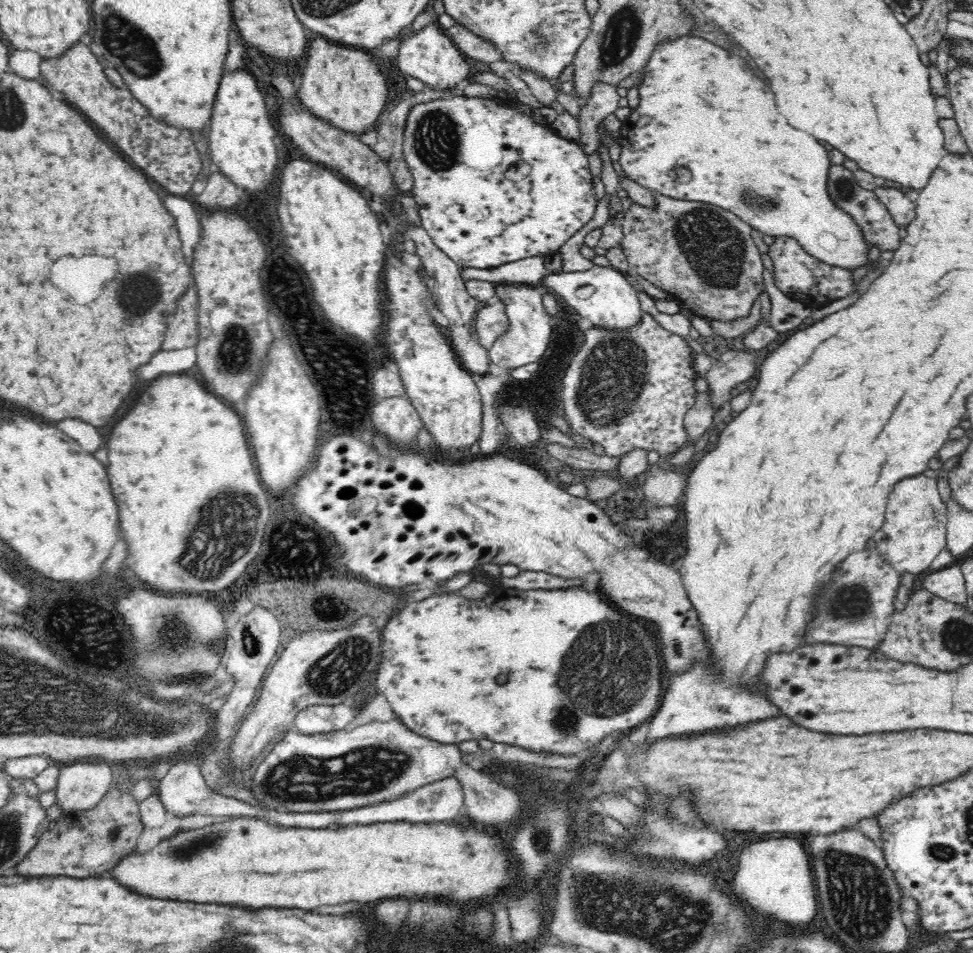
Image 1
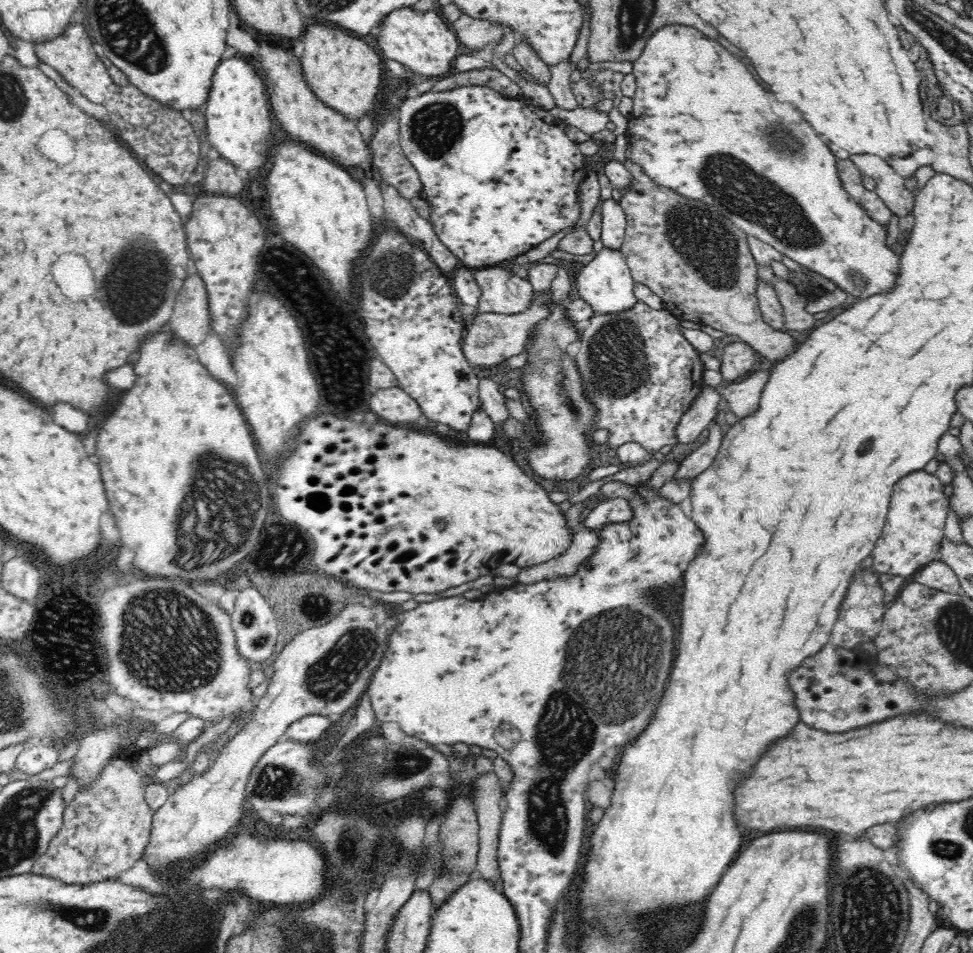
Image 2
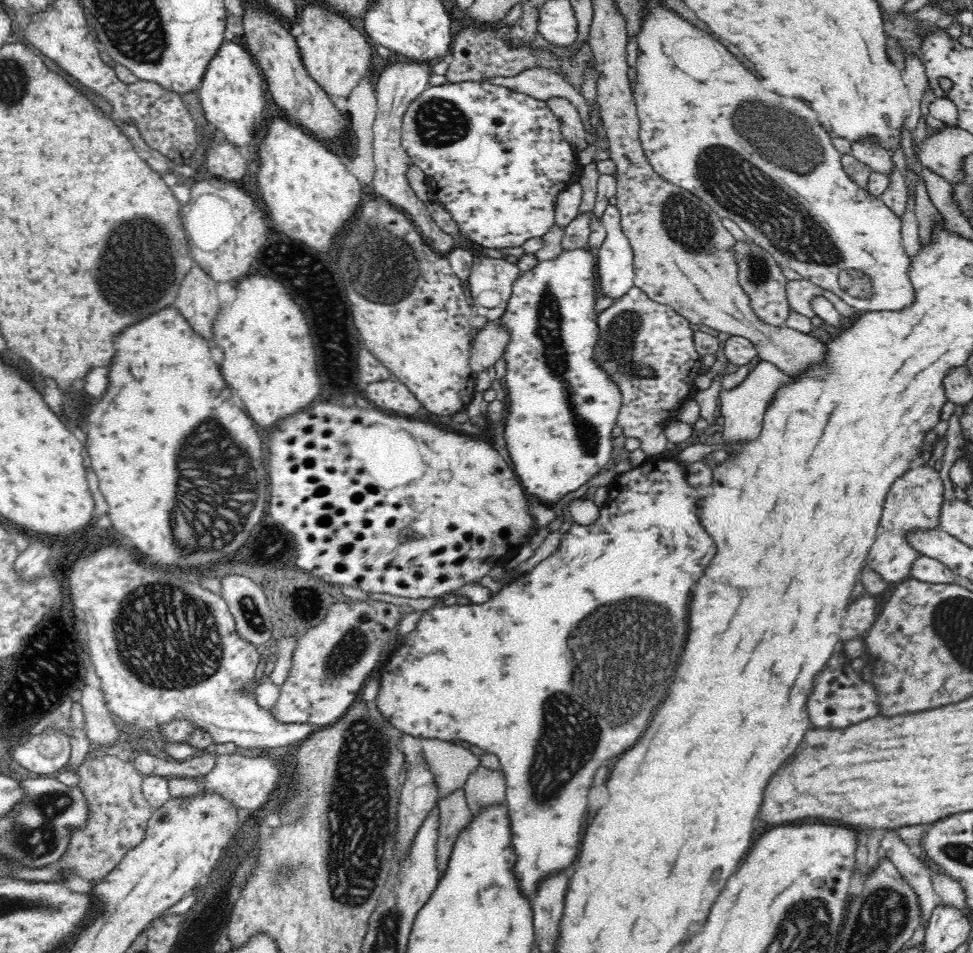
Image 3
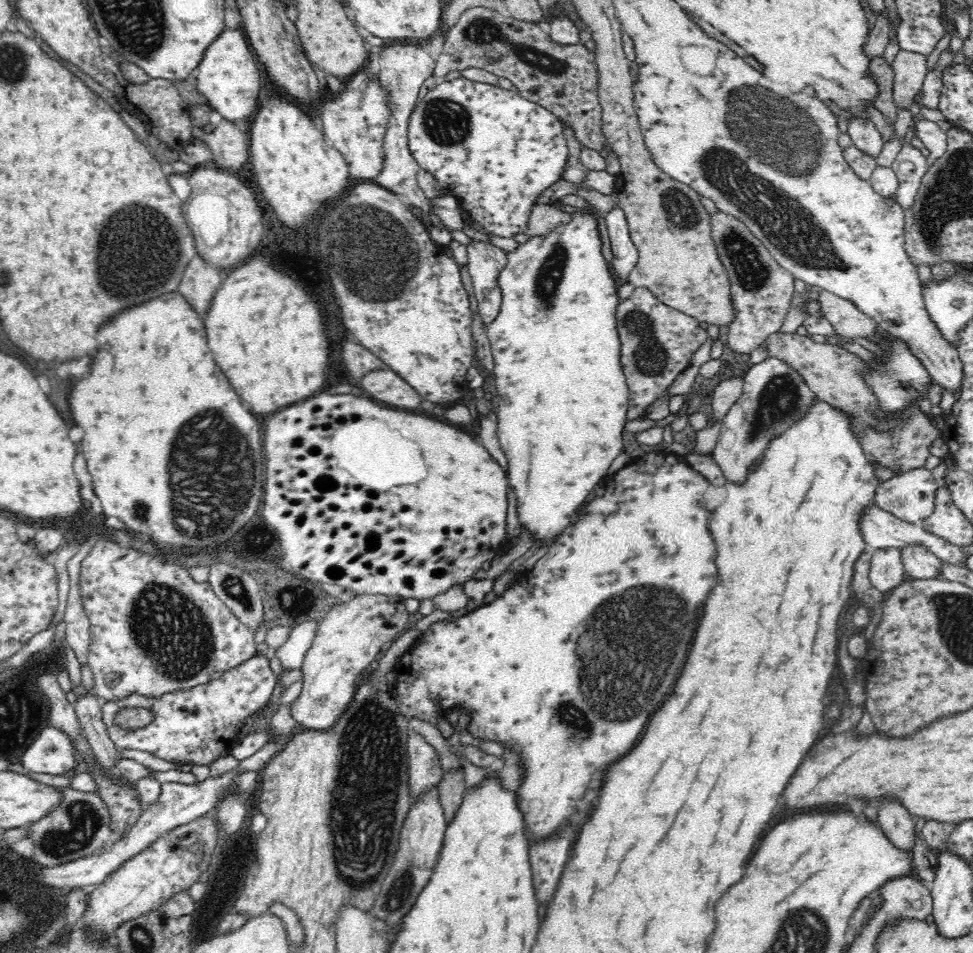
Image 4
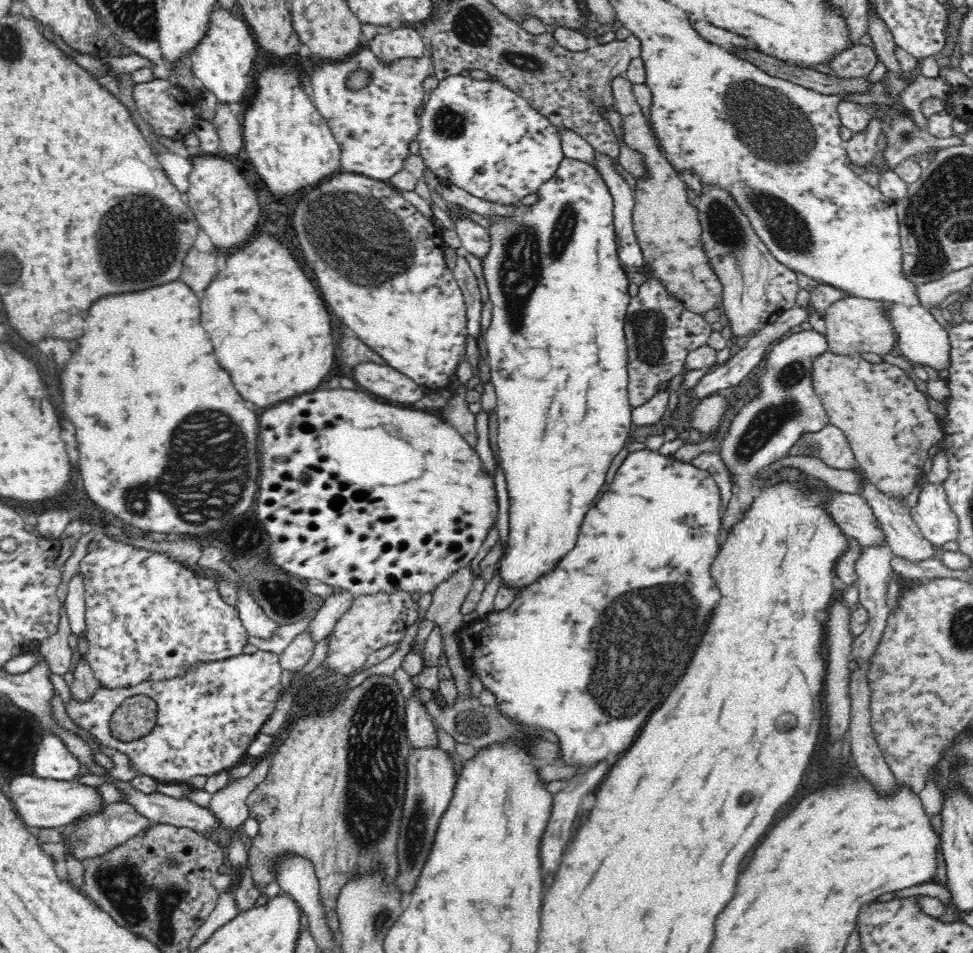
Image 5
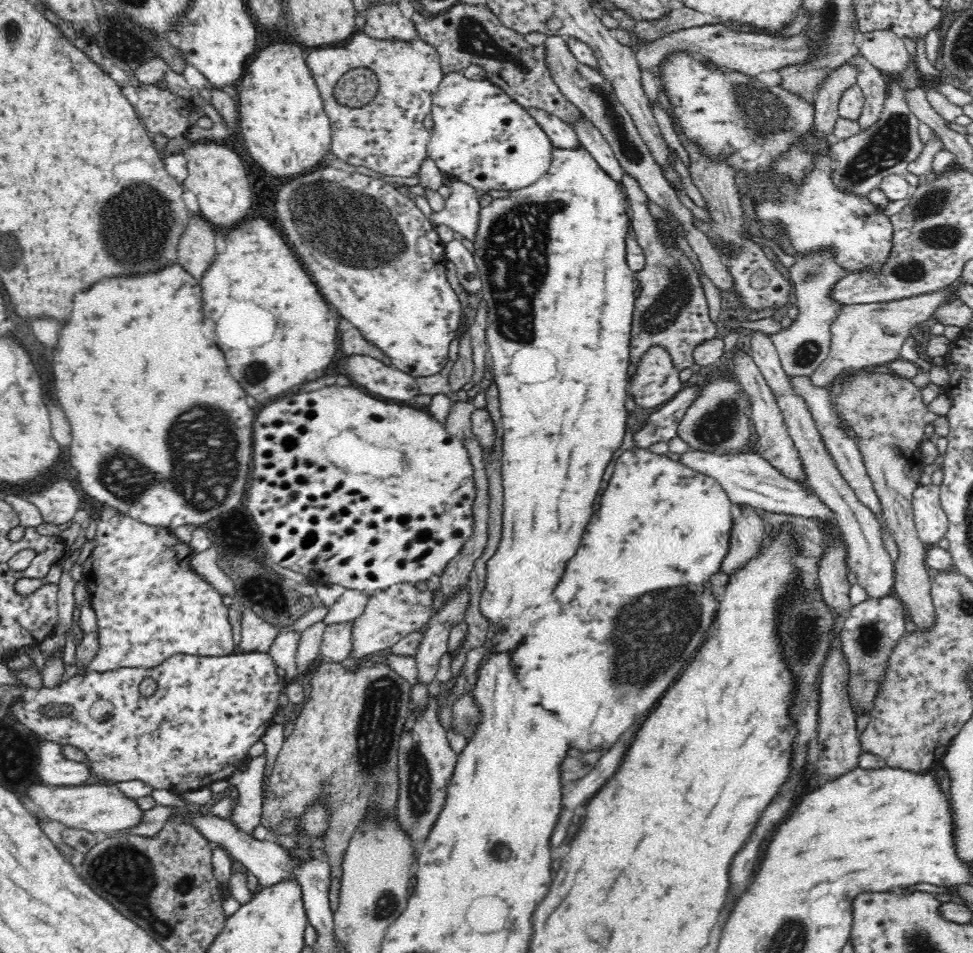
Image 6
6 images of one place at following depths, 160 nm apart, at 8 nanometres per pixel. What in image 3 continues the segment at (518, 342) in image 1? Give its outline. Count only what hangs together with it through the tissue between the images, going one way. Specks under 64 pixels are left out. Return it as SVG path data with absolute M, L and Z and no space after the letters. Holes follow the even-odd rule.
M474 255L473 265L467 281L468 286L470 286L471 302L476 307L475 313L486 316L487 320L501 319L513 291L512 285L520 275L521 271L518 269L518 265L503 259Z

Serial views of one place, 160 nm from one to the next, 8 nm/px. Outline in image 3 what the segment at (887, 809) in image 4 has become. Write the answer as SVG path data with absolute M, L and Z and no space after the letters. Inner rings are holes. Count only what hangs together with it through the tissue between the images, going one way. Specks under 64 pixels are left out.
M894 829L886 830L886 836L882 840L882 848L904 880L914 889L918 897L918 905L921 911L921 925L928 926L930 916L937 906L937 895L932 887L932 880L928 869L920 861L915 851L910 851L906 843L900 841L900 837L894 833Z

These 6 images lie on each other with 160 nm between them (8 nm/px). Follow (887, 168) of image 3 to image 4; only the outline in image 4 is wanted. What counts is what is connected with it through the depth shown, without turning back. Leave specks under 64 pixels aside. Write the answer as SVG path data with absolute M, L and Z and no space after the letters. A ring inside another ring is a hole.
M852 119L847 134L851 138L852 146L858 148L862 153L874 157L874 159L879 158L885 142L872 121Z

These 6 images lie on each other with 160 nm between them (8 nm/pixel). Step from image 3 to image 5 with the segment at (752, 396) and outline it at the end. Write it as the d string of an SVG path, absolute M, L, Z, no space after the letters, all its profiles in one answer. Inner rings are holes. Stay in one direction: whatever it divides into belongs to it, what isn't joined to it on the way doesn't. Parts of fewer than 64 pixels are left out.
M811 330L789 333L773 346L764 368L759 368L752 377L758 388L756 396L738 410L724 431L719 453L732 479L732 499L721 515L723 531L730 530L734 522L744 516L744 510L759 494L755 481L756 473L769 464L788 456L790 448L804 433L819 432L830 424L828 413L812 386L812 358L829 349L822 334Z

